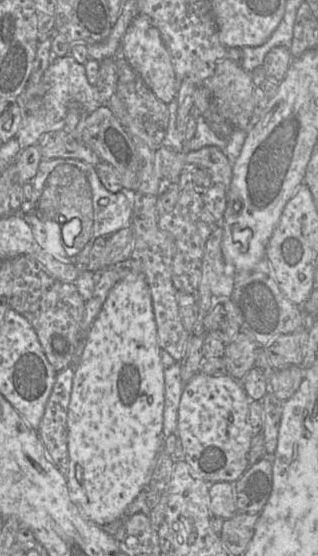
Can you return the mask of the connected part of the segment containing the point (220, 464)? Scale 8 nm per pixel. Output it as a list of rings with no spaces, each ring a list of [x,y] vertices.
[[[199,371],[184,385],[175,435],[183,446],[183,460],[204,481],[235,483],[249,467],[247,455],[253,438],[249,405],[241,382],[228,374],[210,376]]]

